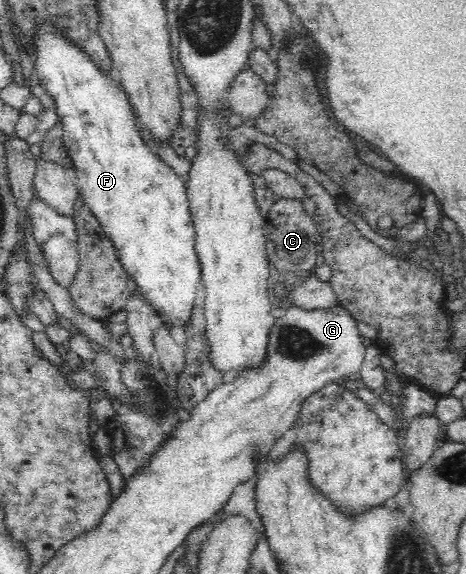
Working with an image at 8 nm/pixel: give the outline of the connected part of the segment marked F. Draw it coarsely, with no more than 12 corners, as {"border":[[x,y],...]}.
{"border":[[53,24],[33,72],[80,196],[151,309],[202,269],[183,178],[120,81]]}

